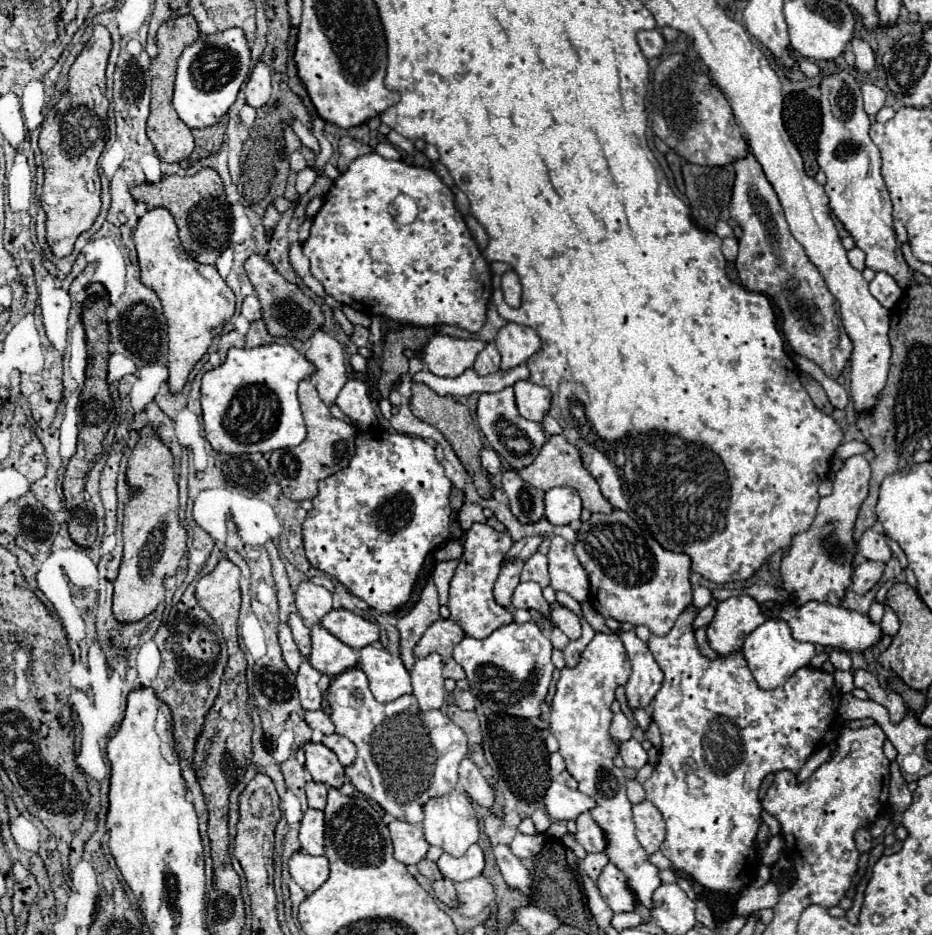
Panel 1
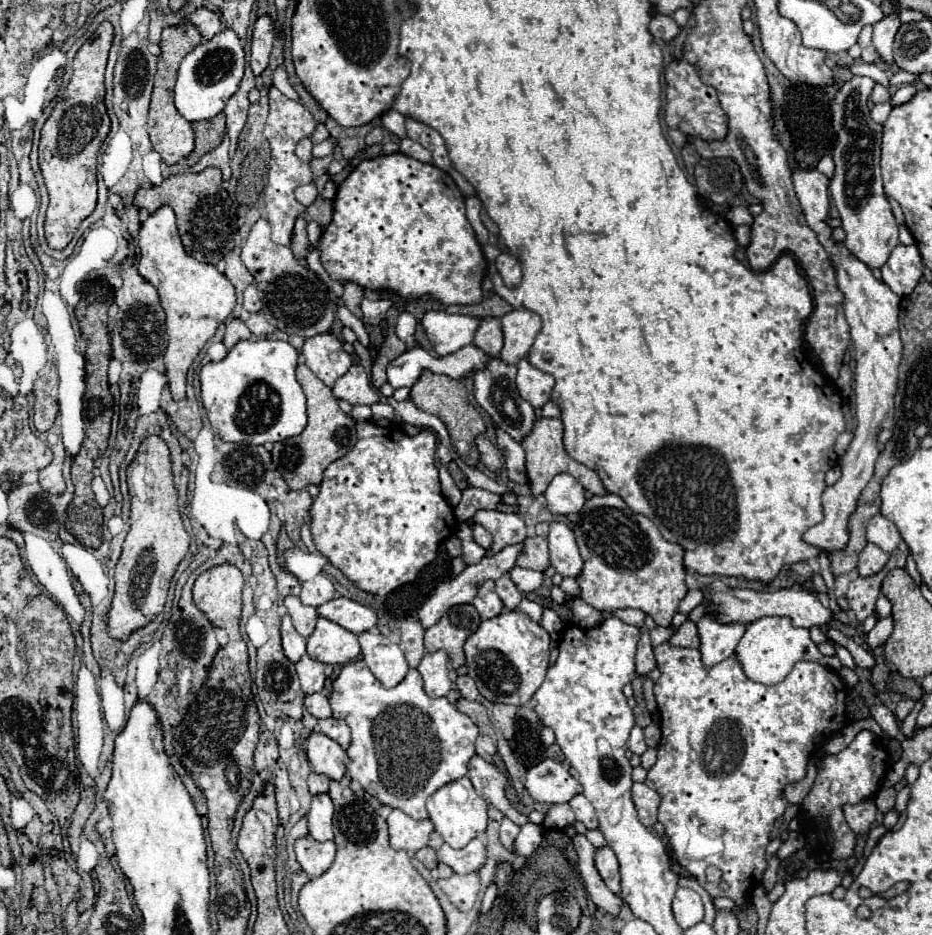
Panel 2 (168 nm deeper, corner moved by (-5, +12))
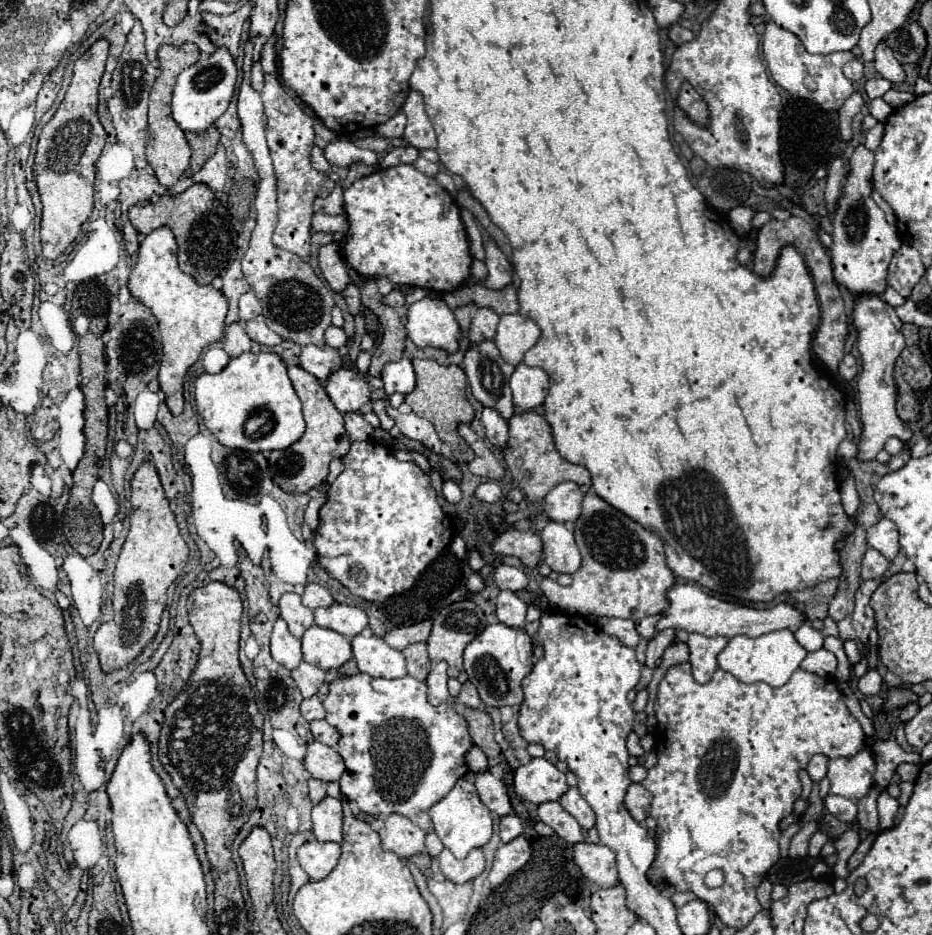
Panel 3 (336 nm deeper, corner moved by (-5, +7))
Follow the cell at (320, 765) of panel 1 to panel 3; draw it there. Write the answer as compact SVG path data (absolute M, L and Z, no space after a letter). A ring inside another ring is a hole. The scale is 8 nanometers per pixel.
M315 740L307 744L305 768L313 778L319 778L325 782L339 782L339 778L345 772L345 762L335 748Z

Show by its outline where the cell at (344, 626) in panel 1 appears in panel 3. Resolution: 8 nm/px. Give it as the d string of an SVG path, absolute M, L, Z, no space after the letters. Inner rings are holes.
M331 604L327 608L315 610L315 624L321 628L335 630L347 638L353 638L369 626L369 618L361 608L345 606L345 604Z

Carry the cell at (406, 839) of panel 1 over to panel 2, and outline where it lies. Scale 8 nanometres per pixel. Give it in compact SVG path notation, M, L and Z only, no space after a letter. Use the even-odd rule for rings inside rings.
M393 809L387 817L389 825L389 845L393 849L403 849L407 853L415 853L427 847L429 835L433 831L433 823L429 819L415 821L401 809Z

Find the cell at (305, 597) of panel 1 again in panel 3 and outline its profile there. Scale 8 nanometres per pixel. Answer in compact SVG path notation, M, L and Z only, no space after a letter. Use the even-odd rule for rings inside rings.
M307 584L305 592L303 592L303 604L307 608L313 608L313 610L321 608L321 606L331 606L333 604L333 596L321 584Z

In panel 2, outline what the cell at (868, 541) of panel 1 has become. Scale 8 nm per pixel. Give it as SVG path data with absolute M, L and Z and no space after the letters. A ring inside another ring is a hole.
M875 515L867 525L867 539L885 553L893 553L901 541L901 533L893 521L883 515Z

